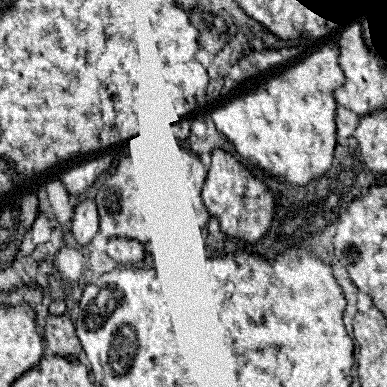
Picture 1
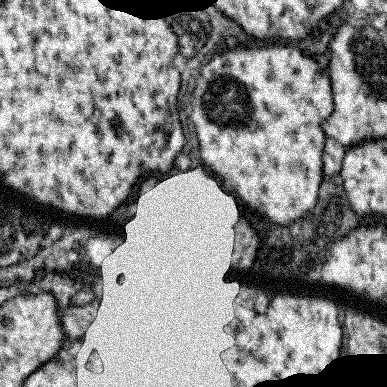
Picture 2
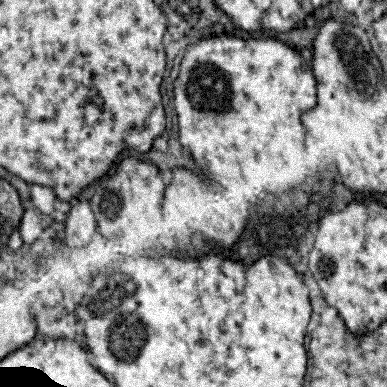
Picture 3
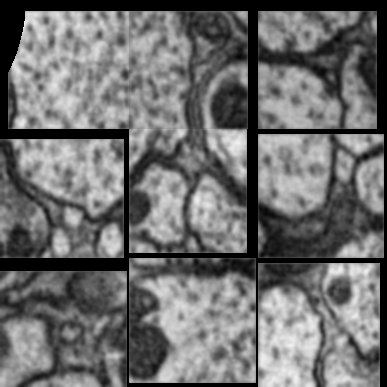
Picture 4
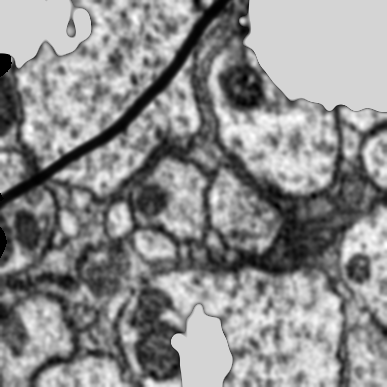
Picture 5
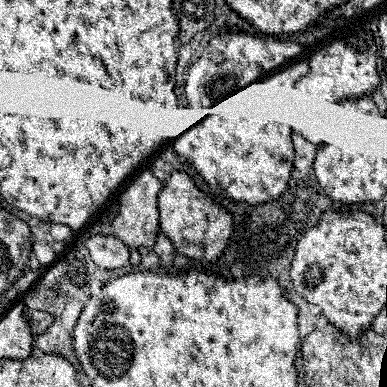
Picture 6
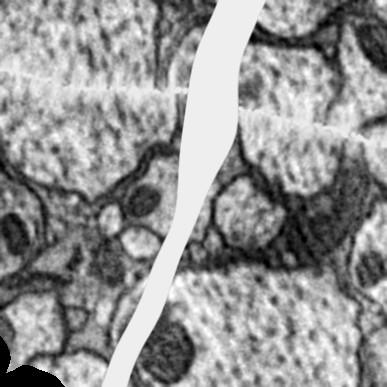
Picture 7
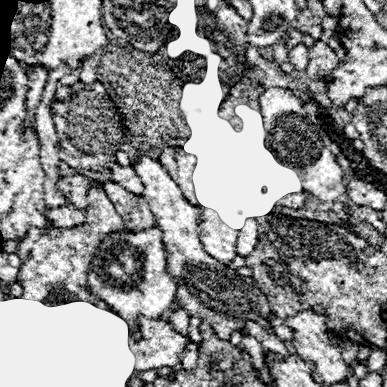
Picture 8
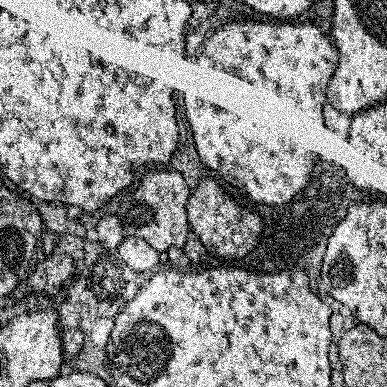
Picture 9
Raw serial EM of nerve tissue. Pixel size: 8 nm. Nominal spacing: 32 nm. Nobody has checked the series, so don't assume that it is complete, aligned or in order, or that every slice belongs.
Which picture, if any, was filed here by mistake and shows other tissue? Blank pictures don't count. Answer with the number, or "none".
8

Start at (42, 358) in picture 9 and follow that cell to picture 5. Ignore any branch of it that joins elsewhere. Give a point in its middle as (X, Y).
(37, 330)

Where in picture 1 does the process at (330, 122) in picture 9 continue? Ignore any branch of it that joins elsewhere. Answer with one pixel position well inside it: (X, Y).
(346, 121)

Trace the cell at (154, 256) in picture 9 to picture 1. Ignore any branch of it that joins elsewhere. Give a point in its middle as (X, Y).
(121, 249)

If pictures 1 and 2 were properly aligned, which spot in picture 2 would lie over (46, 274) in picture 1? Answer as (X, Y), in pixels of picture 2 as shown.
(71, 262)

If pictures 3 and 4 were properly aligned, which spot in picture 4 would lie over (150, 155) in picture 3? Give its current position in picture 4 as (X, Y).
(175, 160)

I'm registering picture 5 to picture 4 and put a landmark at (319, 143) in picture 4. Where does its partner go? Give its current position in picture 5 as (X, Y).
(325, 123)

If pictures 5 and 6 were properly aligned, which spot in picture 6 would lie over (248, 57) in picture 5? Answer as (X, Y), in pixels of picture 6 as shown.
(230, 60)

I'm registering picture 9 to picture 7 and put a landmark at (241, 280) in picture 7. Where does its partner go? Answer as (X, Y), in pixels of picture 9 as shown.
(224, 286)

